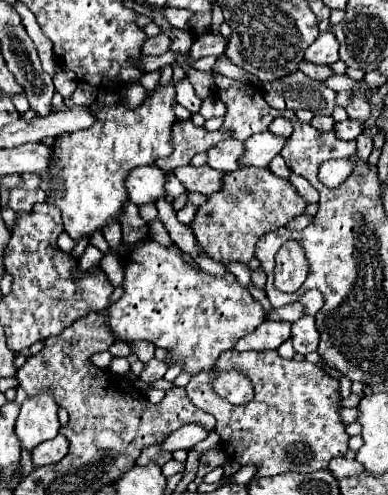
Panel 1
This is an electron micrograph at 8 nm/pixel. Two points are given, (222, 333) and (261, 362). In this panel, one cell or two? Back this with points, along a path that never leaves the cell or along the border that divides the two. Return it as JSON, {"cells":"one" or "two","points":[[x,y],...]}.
{"cells":"two","points":[[218,368],[216,366],[216,362],[217,359],[221,356],[221,353],[228,351],[229,349],[233,349]]}

